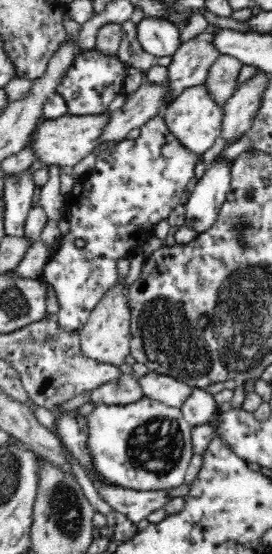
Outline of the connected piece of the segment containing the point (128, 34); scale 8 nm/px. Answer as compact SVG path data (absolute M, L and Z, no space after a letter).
M131 19L120 24L121 44L117 57L127 66L140 70L152 68L160 60L146 53L142 44L136 38L136 24Z

